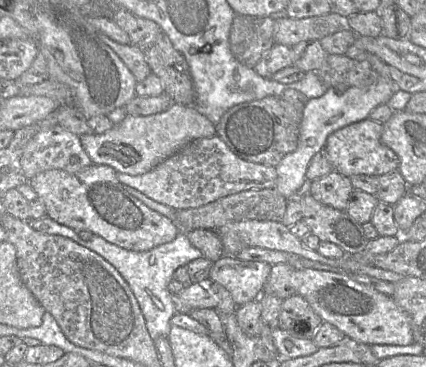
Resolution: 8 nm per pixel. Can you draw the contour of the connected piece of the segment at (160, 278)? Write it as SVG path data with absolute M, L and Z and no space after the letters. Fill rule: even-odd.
M123 185L123 187L129 194L143 202L148 208L170 219L180 230L176 238L169 243L159 245L148 251L130 251L109 243L95 234L90 241L78 239L76 243L96 252L117 269L137 299L146 322L148 333L155 341L159 337L168 337L171 327L170 319L176 313L172 294L168 290L168 284L172 280L174 271L178 267L186 266L189 262L203 257L203 254L190 243L187 233L179 225L177 210L150 199L135 188L126 185Z

